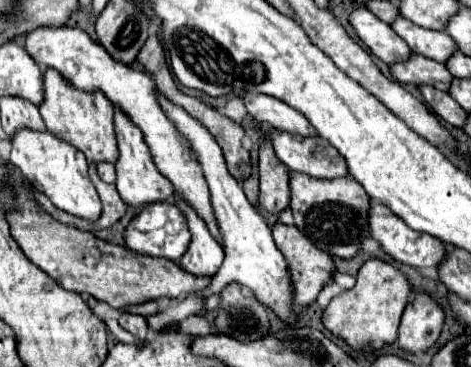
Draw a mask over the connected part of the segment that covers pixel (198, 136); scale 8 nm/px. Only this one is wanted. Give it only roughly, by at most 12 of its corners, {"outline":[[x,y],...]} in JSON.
{"outline":[[157,93],[203,169],[225,261],[201,295],[241,283],[287,323],[293,291],[267,221],[217,141]]}

